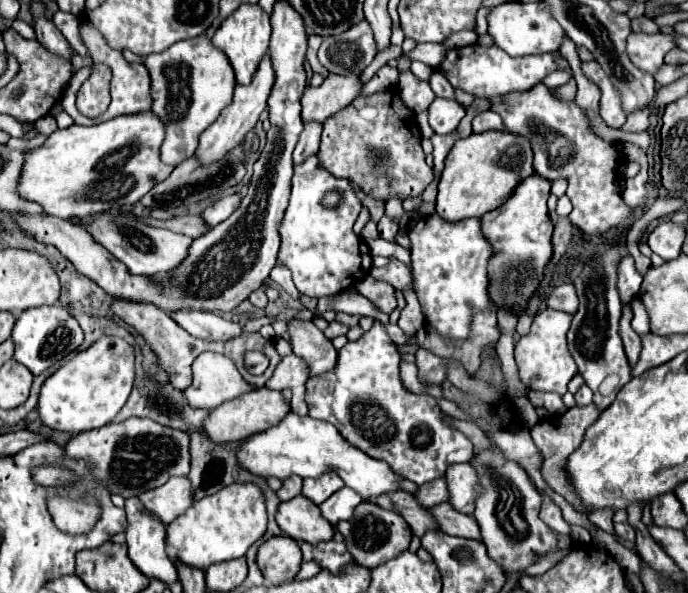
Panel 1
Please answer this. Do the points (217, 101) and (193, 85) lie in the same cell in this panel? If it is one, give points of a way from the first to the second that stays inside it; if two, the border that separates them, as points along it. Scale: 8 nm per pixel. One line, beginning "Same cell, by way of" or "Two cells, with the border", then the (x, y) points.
Same cell, by way of (206, 91)

